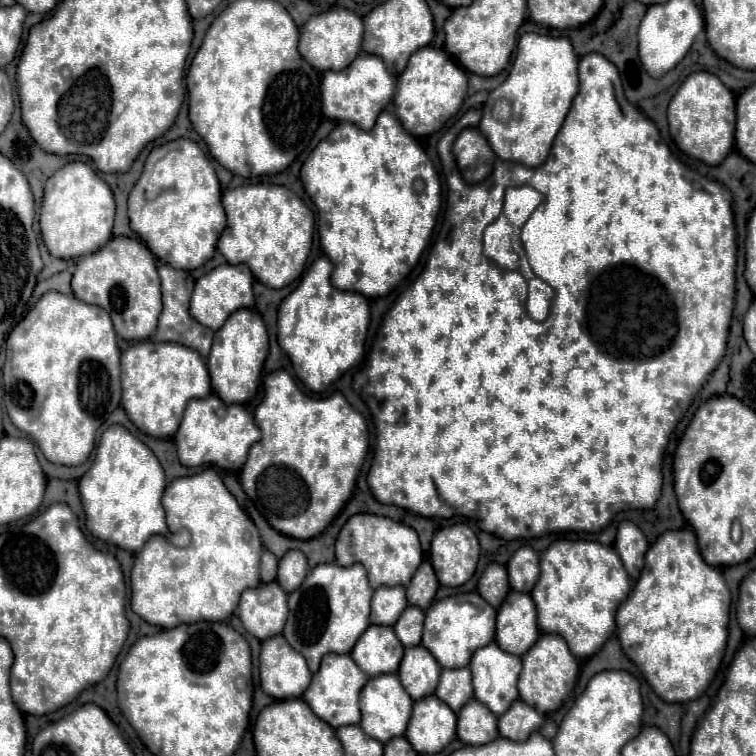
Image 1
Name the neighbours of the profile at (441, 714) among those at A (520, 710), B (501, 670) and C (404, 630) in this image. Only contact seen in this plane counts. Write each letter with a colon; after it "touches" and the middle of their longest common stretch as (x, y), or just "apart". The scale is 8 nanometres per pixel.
A: apart
B: apart
C: apart

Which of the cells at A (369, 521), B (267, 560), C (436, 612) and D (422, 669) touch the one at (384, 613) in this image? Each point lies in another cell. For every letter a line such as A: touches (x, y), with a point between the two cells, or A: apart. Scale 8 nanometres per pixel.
A: touches (391, 586)
B: apart
C: apart
D: apart

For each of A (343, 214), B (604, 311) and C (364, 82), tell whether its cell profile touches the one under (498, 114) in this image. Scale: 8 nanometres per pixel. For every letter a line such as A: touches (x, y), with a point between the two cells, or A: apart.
A: apart
B: touches (564, 118)
C: apart

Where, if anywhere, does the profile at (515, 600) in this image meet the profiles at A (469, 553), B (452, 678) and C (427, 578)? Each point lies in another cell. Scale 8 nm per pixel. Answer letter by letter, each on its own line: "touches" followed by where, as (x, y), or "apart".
A: apart
B: apart
C: apart

